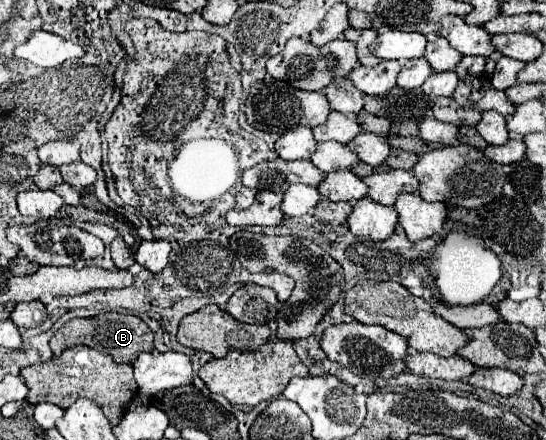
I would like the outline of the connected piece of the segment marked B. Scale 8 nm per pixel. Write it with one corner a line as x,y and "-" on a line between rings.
101,313
91,319
71,319
51,337
51,351
55,353
55,357
59,357
65,349
75,345
87,345
91,349
107,353
115,359
115,363
133,363
139,353
153,351
153,333
145,321
133,315

